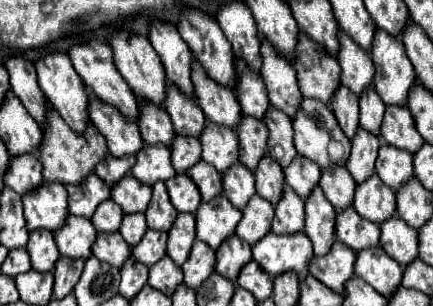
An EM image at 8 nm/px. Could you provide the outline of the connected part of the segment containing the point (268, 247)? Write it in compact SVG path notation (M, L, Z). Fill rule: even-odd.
M269 232L253 246L253 260L269 276L295 272L297 278L303 280L309 276L309 264L313 256L313 244L305 234L275 236Z

